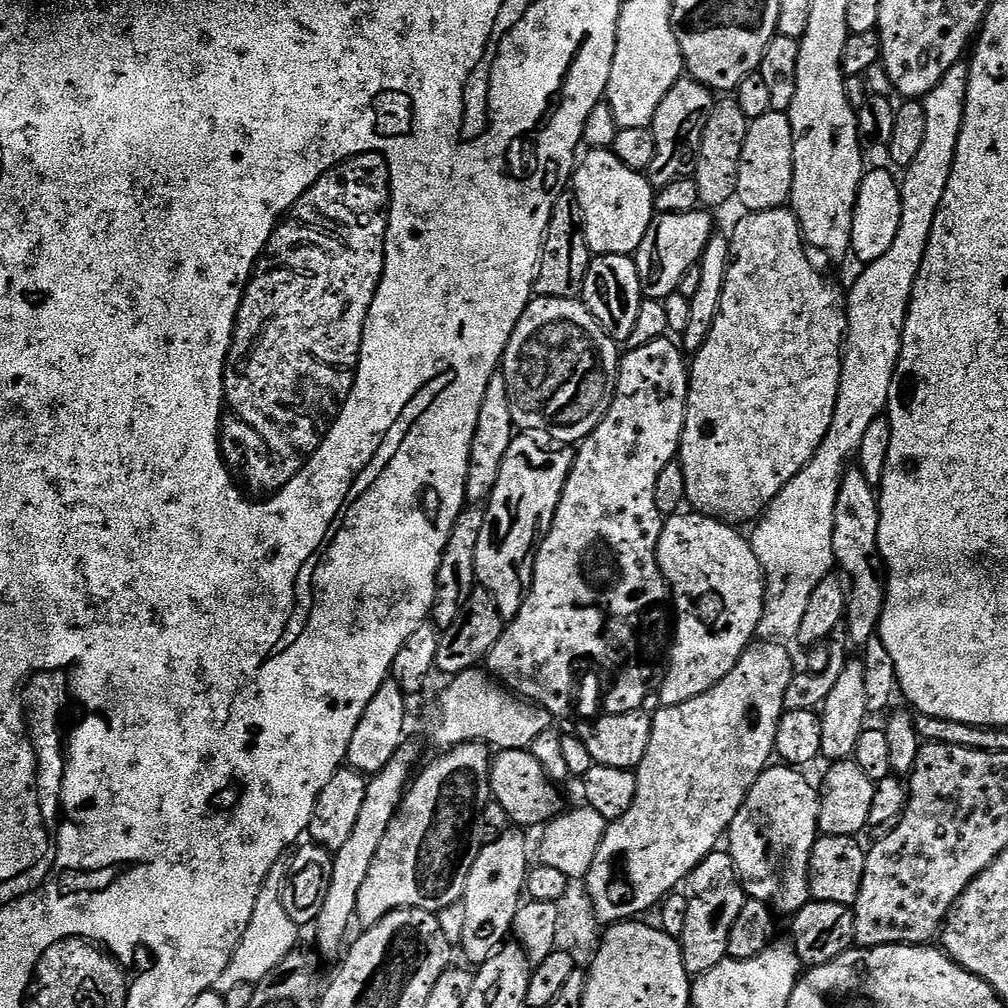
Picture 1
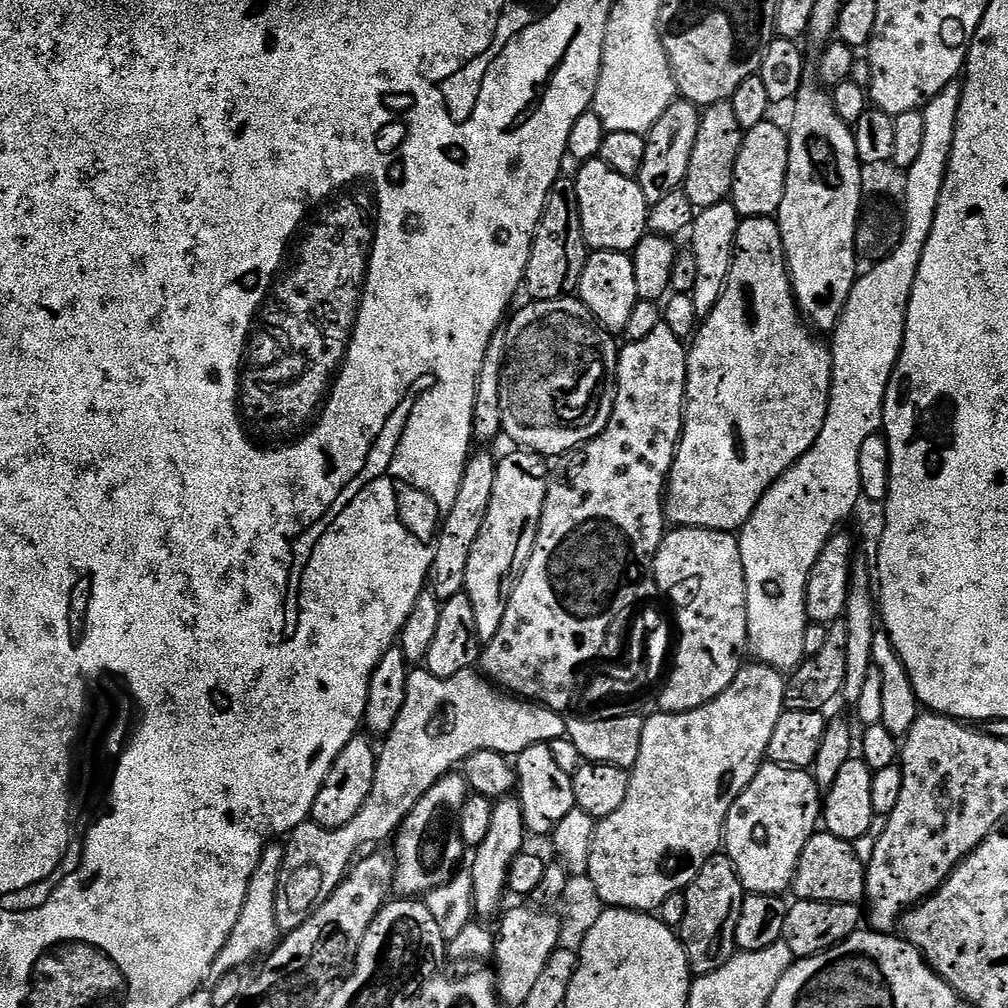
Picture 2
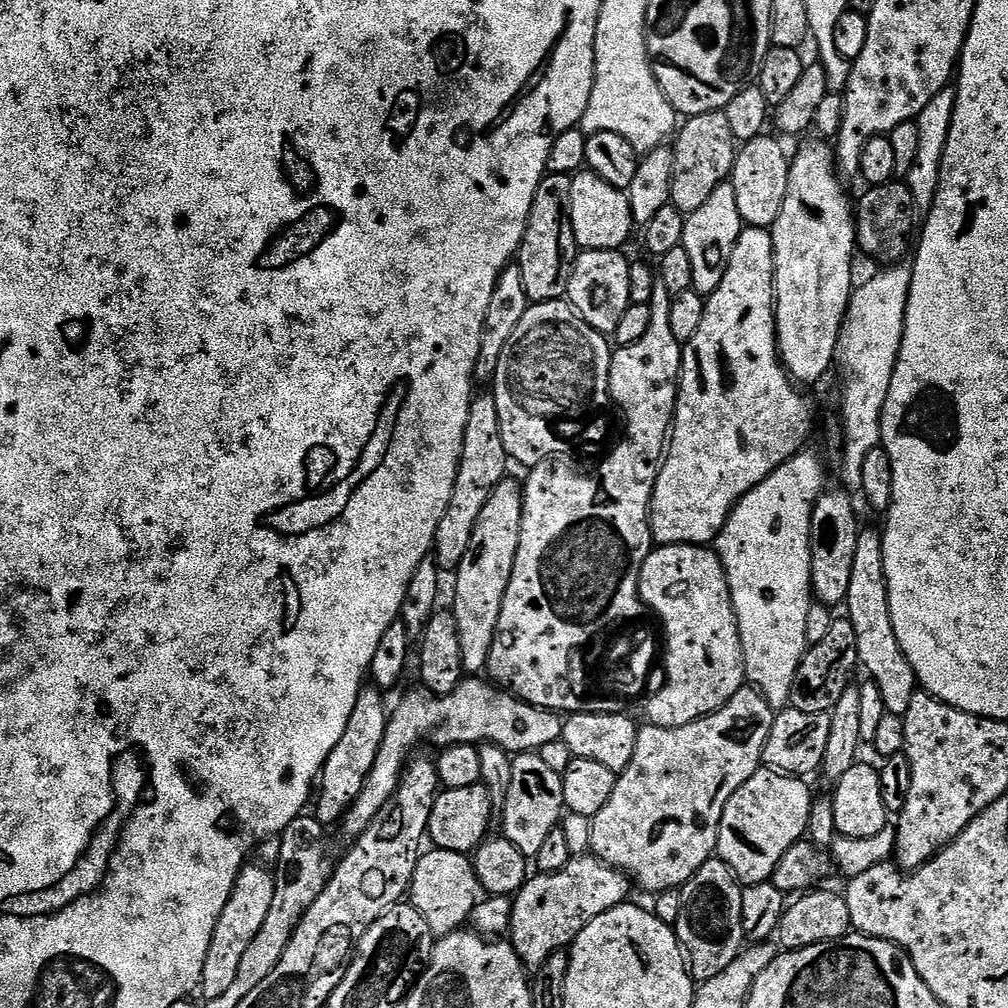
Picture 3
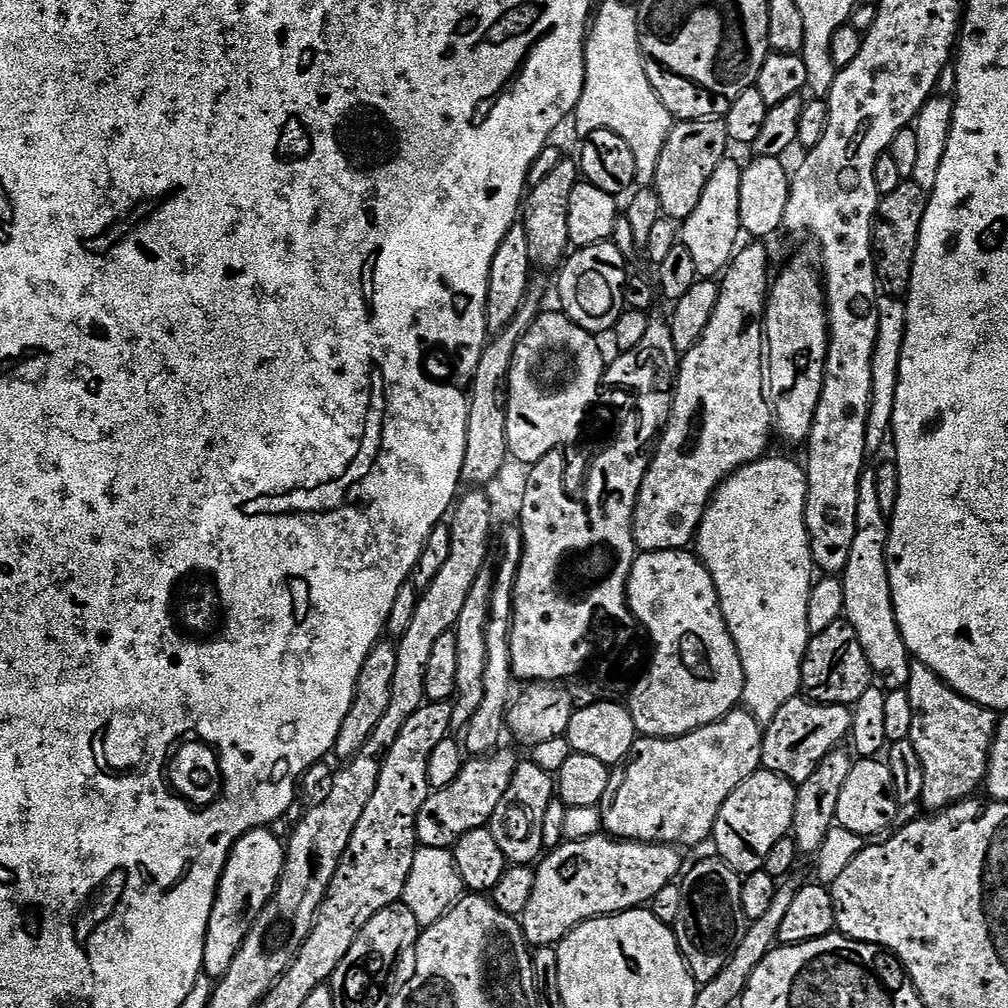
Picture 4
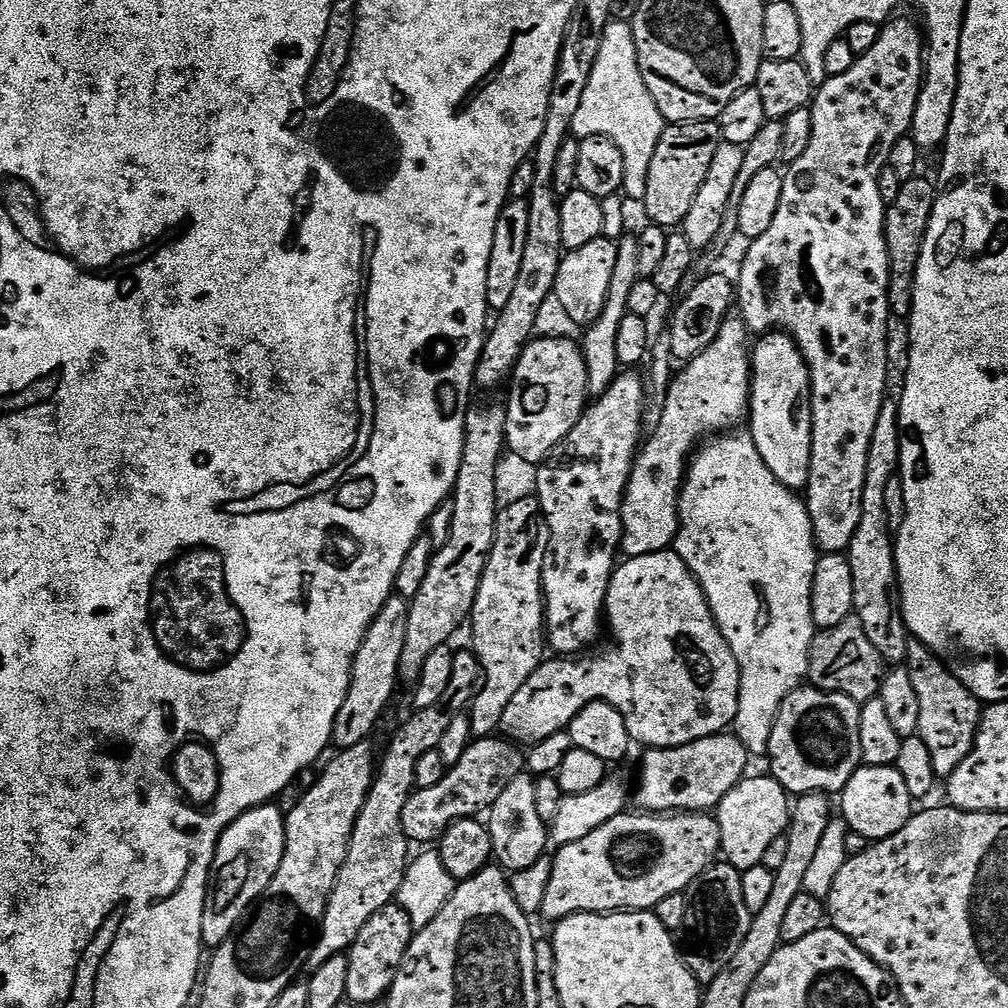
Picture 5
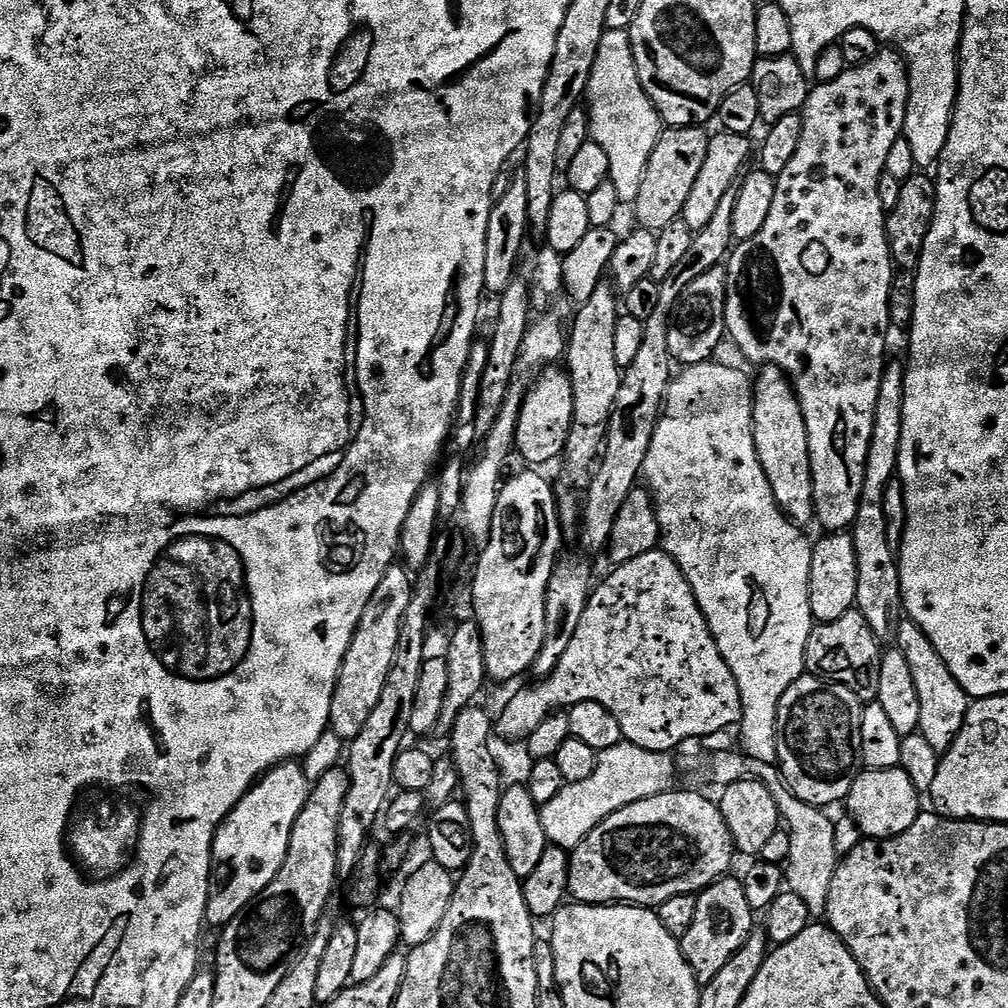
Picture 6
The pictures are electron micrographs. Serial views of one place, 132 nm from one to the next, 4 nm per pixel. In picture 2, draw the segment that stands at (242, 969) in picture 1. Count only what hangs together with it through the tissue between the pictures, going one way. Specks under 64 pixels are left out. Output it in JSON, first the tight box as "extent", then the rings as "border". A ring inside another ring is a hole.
{"extent":[210,842,283,981],"border":[[[273,842],[265,846],[258,866],[250,878],[250,886],[246,890],[246,902],[242,902],[242,914],[238,914],[238,922],[234,925],[234,930],[230,930],[230,938],[226,938],[226,946],[218,950],[218,958],[214,958],[212,963],[210,976],[213,981],[243,969],[243,964],[250,963],[255,956],[263,957],[271,953],[281,939],[282,933],[276,921],[276,895],[278,894],[278,874],[282,870],[283,861],[283,843]]]}

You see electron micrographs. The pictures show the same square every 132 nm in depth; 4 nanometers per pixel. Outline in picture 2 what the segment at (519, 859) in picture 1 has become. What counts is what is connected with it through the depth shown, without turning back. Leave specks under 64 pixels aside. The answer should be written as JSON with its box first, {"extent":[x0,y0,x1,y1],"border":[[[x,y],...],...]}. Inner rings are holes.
{"extent":[470,799,526,918],"border":[[[497,799],[492,806],[490,834],[486,834],[486,842],[482,842],[480,847],[475,849],[473,856],[476,857],[473,858],[472,866],[470,866],[470,873],[473,878],[472,898],[477,917],[488,918],[484,916],[492,915],[495,917],[501,911],[500,899],[506,896],[508,868],[512,865],[512,859],[525,851],[524,836],[526,837],[526,829],[519,799]]]}

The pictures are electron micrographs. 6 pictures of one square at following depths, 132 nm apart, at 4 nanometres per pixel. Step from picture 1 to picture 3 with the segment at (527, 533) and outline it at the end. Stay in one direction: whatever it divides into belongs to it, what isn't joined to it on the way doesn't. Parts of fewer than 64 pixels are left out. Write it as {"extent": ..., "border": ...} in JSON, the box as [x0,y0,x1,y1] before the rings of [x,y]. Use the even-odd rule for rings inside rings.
{"extent":[450,478,524,674],"border":[[[511,478],[501,480],[492,491],[478,522],[474,522],[474,534],[470,534],[470,550],[466,558],[454,569],[456,597],[450,611],[458,622],[458,642],[462,644],[462,666],[465,673],[480,674],[487,669],[490,646],[494,646],[494,634],[498,618],[502,614],[502,602],[506,598],[506,586],[510,586],[510,574],[514,570],[514,558],[518,554],[518,538],[522,526],[522,502],[524,494],[519,483]]]}

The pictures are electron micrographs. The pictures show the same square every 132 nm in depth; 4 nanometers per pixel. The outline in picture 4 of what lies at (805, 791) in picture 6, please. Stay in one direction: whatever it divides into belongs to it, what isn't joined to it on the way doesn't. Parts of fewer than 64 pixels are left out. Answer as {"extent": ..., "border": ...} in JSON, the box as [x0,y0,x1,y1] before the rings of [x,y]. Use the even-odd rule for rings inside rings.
{"extent":[760,698,853,786],"border":[[[797,698],[786,702],[774,722],[764,729],[764,745],[760,748],[763,767],[779,776],[785,776],[799,786],[818,770],[822,758],[849,739],[852,731],[853,709],[847,704],[816,704],[807,698]]]}

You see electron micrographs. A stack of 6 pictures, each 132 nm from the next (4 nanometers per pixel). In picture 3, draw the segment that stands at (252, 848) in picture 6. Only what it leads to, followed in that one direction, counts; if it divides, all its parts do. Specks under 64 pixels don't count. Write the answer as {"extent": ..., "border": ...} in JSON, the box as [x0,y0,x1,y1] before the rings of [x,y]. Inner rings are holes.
{"extent":[198,863,276,1000],"border":[[[245,863],[244,869],[238,874],[234,890],[226,902],[226,910],[222,910],[218,926],[214,926],[214,934],[210,938],[210,950],[206,950],[206,962],[202,966],[198,985],[198,992],[201,992],[204,1000],[219,998],[234,982],[238,966],[242,962],[242,954],[246,954],[250,942],[254,942],[254,934],[262,930],[266,914],[270,914],[270,902],[274,902],[276,877],[267,867],[252,863]]]}

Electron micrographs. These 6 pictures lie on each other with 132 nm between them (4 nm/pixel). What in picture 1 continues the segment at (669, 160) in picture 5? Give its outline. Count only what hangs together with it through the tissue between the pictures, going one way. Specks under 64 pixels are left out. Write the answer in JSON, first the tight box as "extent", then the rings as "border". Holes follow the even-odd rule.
{"extent":[694,98,749,210],"border":[[[735,98],[717,99],[714,110],[710,114],[710,122],[706,122],[706,130],[702,134],[700,151],[694,165],[694,179],[698,186],[701,205],[716,210],[719,204],[726,203],[728,199],[731,201],[735,197],[738,186],[738,166],[749,123],[746,114],[742,114],[742,106],[738,106]]]}

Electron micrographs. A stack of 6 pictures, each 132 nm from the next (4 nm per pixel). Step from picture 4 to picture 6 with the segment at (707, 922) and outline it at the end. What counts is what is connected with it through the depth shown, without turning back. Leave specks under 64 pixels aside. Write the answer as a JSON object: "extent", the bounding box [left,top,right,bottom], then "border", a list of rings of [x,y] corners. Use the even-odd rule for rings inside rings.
{"extent":[680,874,754,985],"border":[[[729,874],[714,881],[696,896],[698,910],[694,913],[694,923],[680,940],[680,949],[684,952],[686,962],[701,985],[711,982],[754,931],[754,913],[746,902],[744,881],[737,877],[735,880],[734,876]]]}

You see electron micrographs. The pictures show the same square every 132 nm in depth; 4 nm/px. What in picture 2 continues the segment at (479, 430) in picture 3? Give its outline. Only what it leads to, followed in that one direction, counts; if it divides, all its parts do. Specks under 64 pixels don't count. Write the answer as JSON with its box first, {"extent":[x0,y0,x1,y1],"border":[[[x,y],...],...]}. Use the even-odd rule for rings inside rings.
{"extent":[426,450,497,602],"border":[[[488,450],[480,451],[484,452],[477,451],[469,455],[468,465],[464,467],[462,474],[462,486],[458,486],[458,498],[454,498],[454,506],[444,517],[436,537],[434,562],[428,571],[426,588],[440,602],[454,598],[464,591],[466,561],[470,558],[474,538],[478,538],[478,530],[482,530],[482,522],[486,522],[486,510],[490,510],[490,494],[494,494],[497,457],[491,456]]]}

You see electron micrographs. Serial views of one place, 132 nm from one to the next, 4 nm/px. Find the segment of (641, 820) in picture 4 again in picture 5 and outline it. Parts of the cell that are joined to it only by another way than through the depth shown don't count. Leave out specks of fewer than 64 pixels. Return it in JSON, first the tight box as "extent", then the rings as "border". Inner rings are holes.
{"extent":[634,730,749,814],"border":[[[728,730],[677,748],[648,748],[645,753],[640,760],[640,785],[634,788],[634,804],[636,800],[637,809],[653,814],[707,813],[749,771],[746,746]]]}

